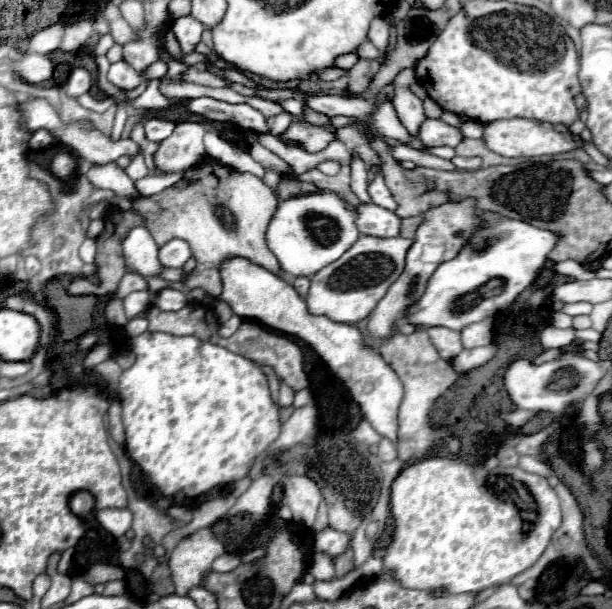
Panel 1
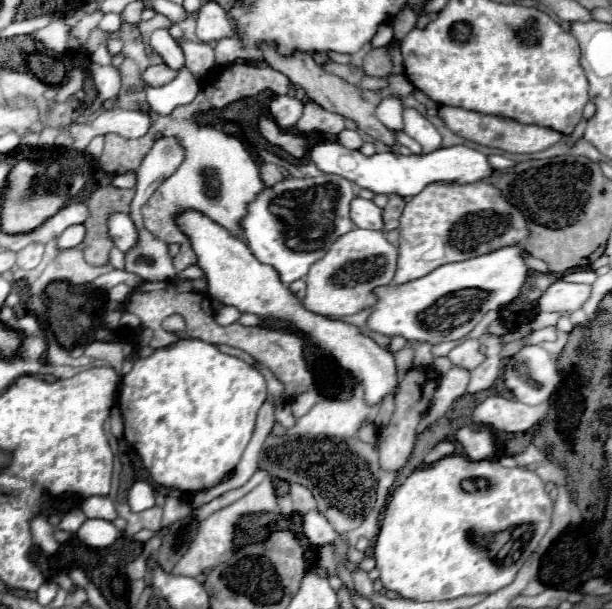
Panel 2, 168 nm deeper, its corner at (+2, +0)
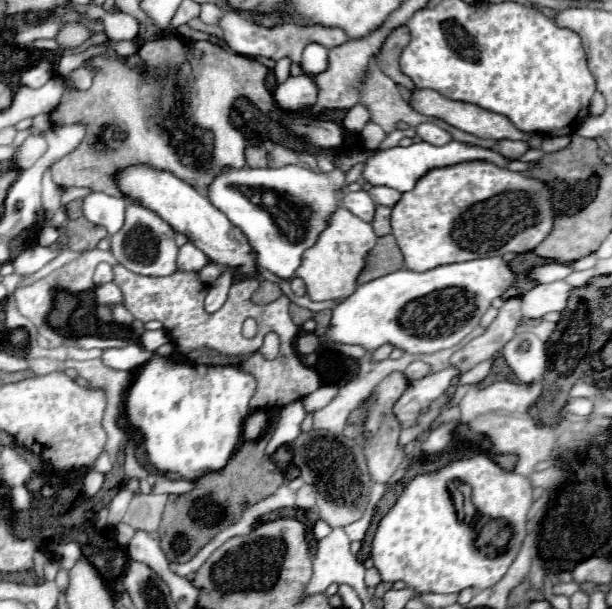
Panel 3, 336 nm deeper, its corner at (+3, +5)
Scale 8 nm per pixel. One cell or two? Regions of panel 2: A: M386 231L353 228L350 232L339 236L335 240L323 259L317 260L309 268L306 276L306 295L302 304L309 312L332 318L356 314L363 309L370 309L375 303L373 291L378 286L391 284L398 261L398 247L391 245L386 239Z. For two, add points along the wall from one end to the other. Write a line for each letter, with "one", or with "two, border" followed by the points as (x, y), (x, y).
A: one

